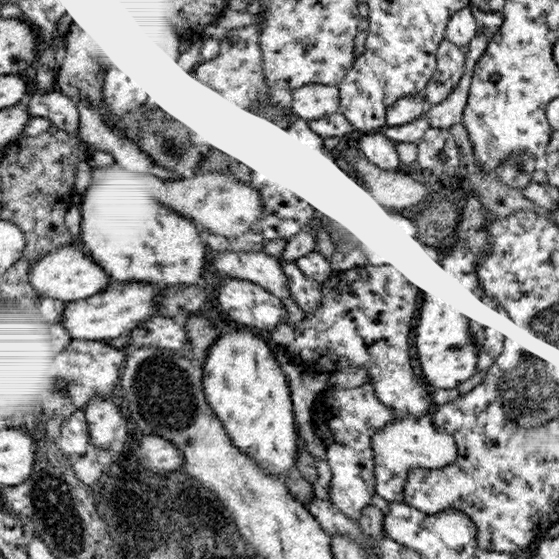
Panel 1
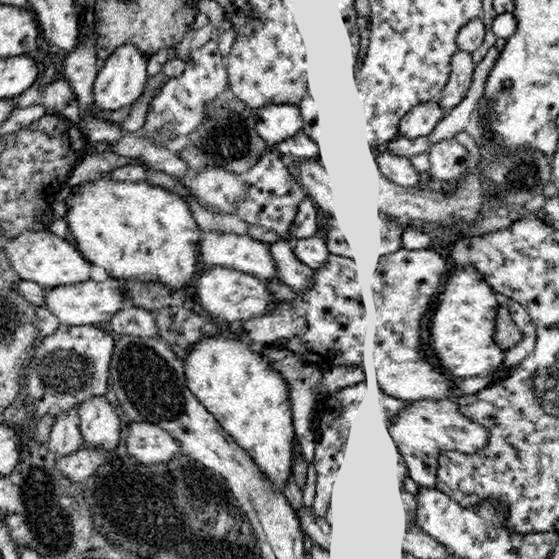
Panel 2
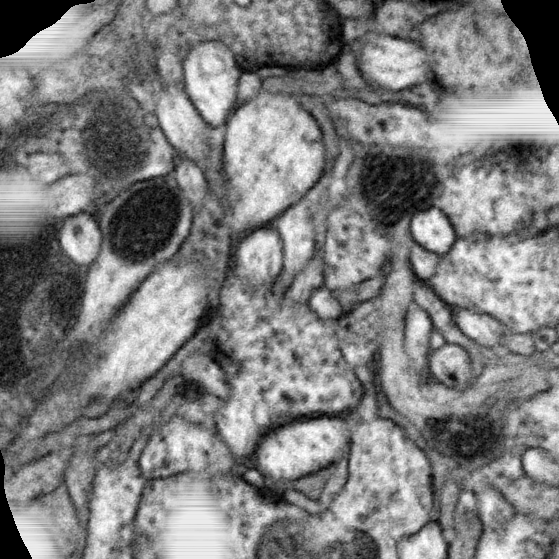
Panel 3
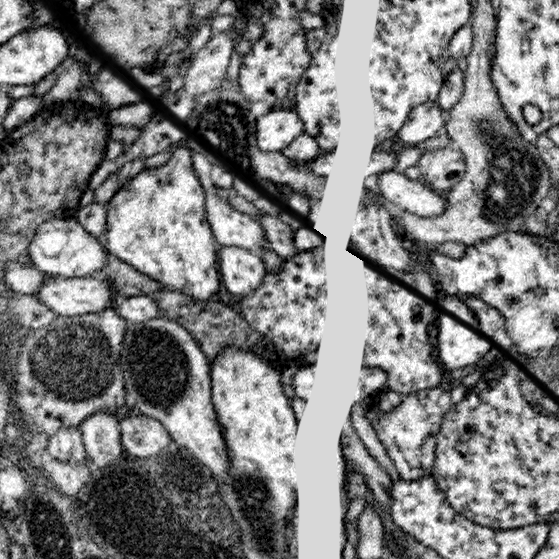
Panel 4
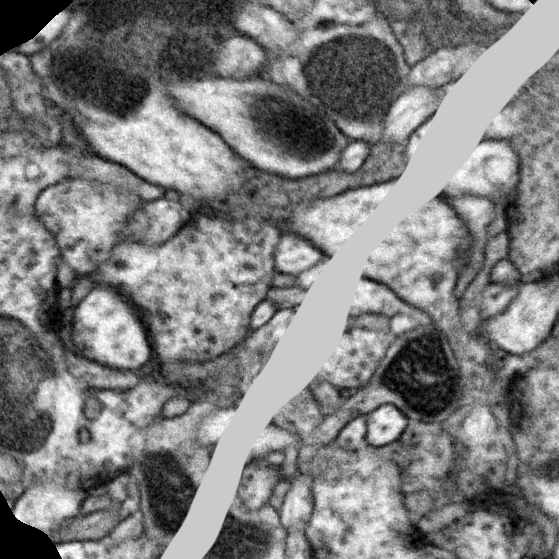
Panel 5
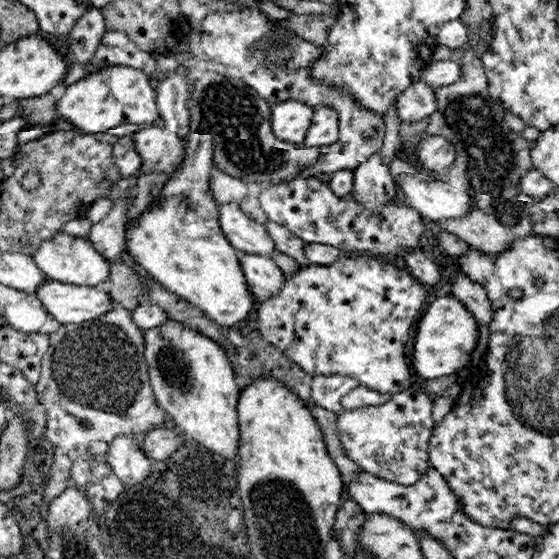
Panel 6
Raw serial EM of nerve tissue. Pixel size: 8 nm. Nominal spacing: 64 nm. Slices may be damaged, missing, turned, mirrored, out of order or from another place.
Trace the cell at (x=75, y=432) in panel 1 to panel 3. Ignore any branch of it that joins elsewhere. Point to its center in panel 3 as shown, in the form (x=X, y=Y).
(x=45, y=170)

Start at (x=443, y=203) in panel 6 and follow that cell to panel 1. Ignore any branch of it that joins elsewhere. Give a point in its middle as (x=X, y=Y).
(x=375, y=146)

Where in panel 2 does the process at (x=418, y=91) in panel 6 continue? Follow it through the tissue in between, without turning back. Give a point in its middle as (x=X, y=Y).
(x=420, y=122)

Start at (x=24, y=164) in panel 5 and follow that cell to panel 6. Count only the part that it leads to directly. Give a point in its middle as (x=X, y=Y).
(x=490, y=558)

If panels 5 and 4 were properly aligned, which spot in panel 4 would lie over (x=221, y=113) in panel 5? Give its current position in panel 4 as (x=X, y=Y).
(x=194, y=411)

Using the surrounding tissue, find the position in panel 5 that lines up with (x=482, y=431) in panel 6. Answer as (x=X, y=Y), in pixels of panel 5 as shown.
(x=16, y=280)

